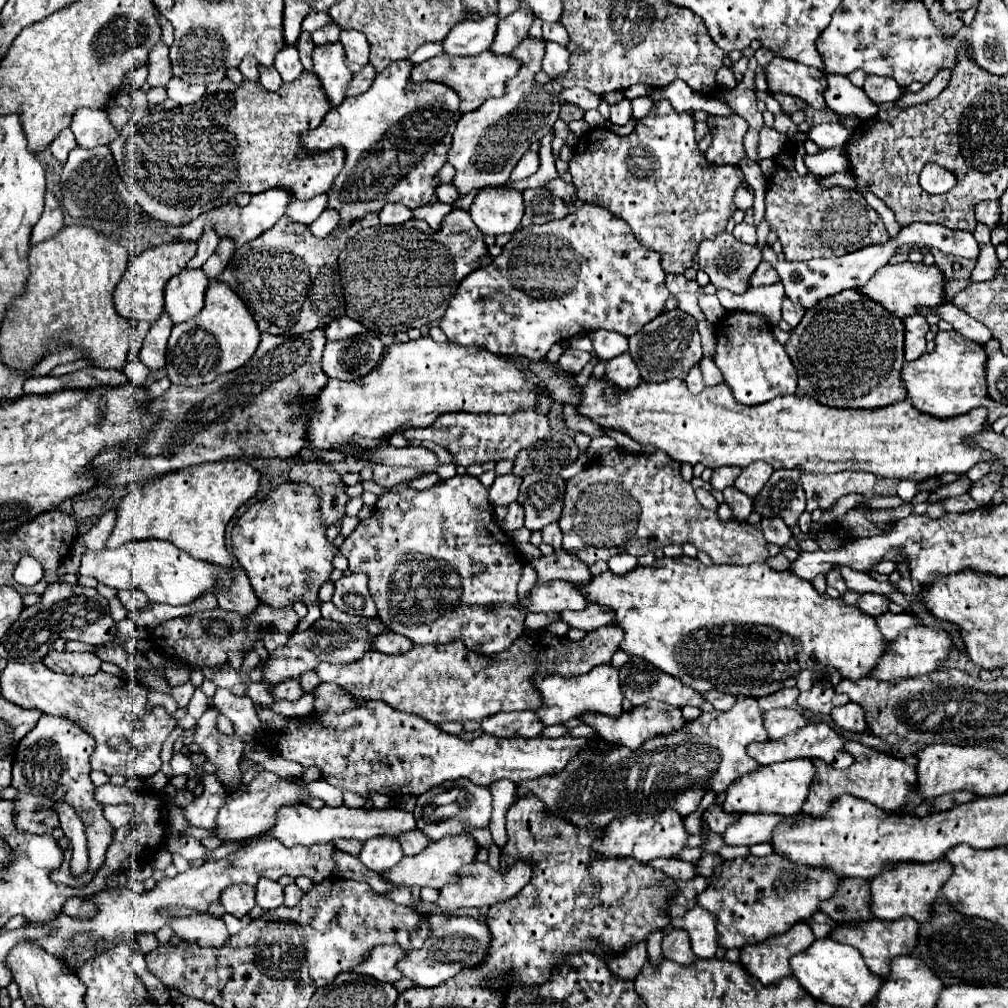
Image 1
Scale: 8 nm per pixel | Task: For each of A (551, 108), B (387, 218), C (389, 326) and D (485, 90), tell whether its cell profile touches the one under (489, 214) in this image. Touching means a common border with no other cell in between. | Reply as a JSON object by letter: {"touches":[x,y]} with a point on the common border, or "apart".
{"A":{"touches":[491,187]},"B":"apart","C":{"touches":[474,224]},"D":"apart"}

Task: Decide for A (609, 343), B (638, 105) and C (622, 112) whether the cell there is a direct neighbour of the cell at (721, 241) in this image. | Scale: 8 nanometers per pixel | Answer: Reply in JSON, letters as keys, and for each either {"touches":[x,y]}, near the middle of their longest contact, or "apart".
{"A":"apart","B":"apart","C":"apart"}

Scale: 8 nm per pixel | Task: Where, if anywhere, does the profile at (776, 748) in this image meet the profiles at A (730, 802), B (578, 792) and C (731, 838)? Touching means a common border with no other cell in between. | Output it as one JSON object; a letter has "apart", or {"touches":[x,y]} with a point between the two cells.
{"A":{"touches":[784,761]},"B":{"touches":[748,752]},"C":"apart"}

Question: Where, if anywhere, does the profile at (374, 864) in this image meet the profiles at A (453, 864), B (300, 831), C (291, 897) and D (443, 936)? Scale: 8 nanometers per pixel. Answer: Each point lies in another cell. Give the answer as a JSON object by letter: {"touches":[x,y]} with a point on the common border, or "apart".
{"A":{"touches":[393,866]},"B":{"touches":[381,835]},"C":"apart","D":"apart"}

